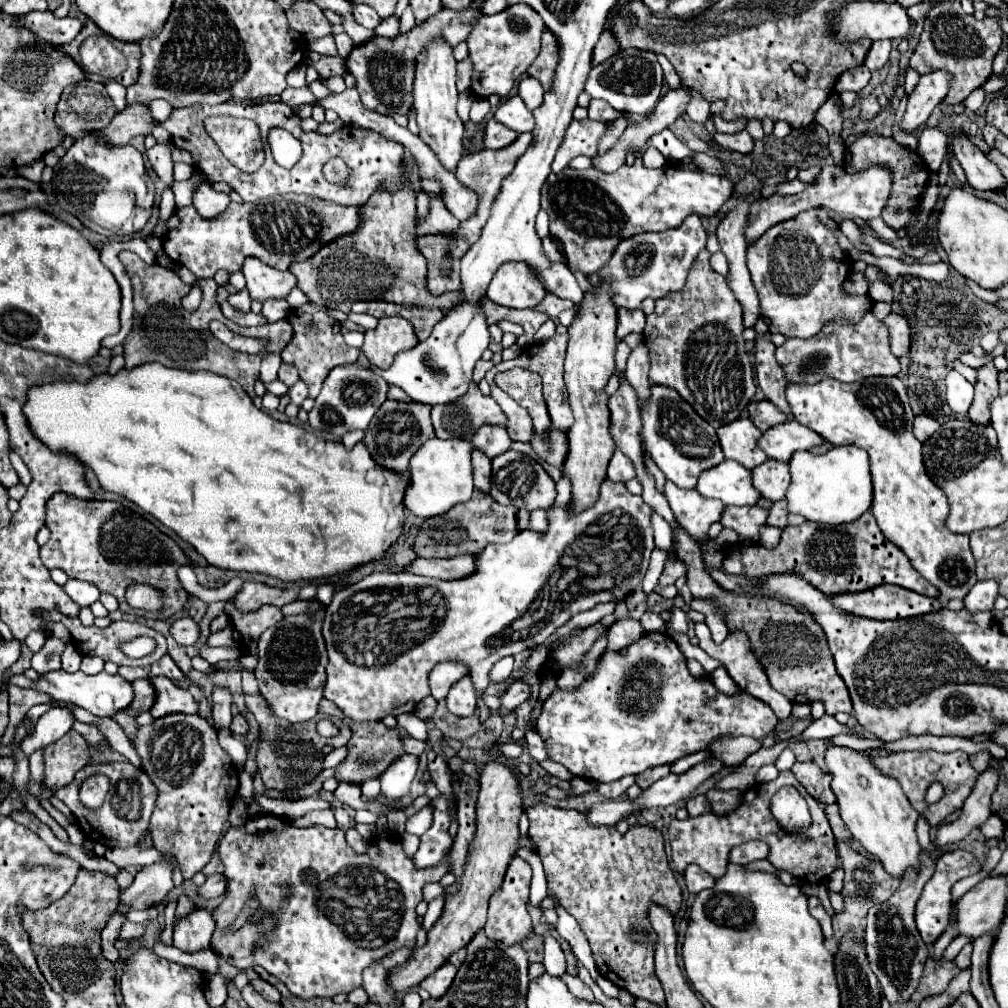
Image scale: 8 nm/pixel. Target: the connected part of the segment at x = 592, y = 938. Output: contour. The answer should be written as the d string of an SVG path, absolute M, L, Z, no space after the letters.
M542 802L528 806L526 814L530 820L528 834L538 846L538 854L542 858L544 872L548 878L548 890L556 894L560 906L566 908L566 912L570 912L578 920L584 936L590 942L600 974L612 980L616 986L628 990L636 998L650 1000L656 1006L666 1006L662 984L654 974L652 956L656 936L648 922L648 906L652 902L658 902L670 908L672 914L676 914L682 904L682 894L668 866L664 852L664 838L660 830L642 824L630 826L626 834L620 834L616 828L594 828L582 812L546 806Z

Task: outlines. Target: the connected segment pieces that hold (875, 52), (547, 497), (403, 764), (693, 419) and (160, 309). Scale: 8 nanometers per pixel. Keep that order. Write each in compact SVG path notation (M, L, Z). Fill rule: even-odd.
M878 40L878 42L872 42L872 48L870 52L866 54L866 66L870 70L878 70L882 68L886 62L888 62L888 54L890 54L890 40Z
M508 450L502 456L492 458L492 488L490 488L490 496L498 504L524 508L524 510L530 510L530 512L536 510L536 508L548 510L556 500L556 484L534 458L530 458L530 456L522 454L522 452Z
M412 754L402 756L394 760L394 764L390 764L390 768L380 778L382 794L388 802L396 802L408 794L410 784L416 776L416 768L418 768L418 758Z
M652 384L650 400L646 400L646 408L640 408L642 428L640 440L644 450L654 460L654 464L664 472L668 480L672 480L680 488L694 488L698 474L706 468L712 468L724 460L720 450L720 442L716 430L702 420L678 392L666 386Z
M126 250L120 252L120 260L126 266L132 278L132 286L134 286L134 328L130 336L126 336L126 340L122 342L126 368L134 368L146 362L162 362L164 366L180 368L188 372L206 370L212 374L220 374L220 376L240 382L240 386L248 392L252 402L258 408L262 408L262 398L254 394L254 380L260 374L260 362L264 354L248 356L242 352L234 352L208 330L208 324L212 320L224 320L228 328L238 332L238 328L232 326L232 322L220 312L214 300L218 284L212 278L198 280L198 286L202 290L202 302L198 310L186 312L178 302L190 292L192 286L184 284L174 270L164 268L160 264L146 266L134 252L126 252Z

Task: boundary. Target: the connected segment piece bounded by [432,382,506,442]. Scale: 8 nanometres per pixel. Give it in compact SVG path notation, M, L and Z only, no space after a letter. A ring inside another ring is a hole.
M472 382L470 390L456 402L432 406L432 424L438 438L472 442L474 432L484 424L506 428L506 414L498 408L494 398L482 396L478 384Z

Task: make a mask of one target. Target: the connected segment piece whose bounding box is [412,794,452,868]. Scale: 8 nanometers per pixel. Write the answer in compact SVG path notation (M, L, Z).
M440 794L432 798L430 806L434 808L432 826L426 830L426 834L420 836L420 848L412 858L418 868L430 868L438 864L438 860L442 860L442 856L446 856L452 846L452 840L448 834L450 822L452 822L450 800L444 794Z

